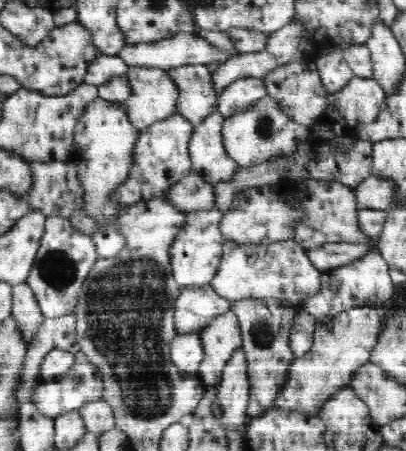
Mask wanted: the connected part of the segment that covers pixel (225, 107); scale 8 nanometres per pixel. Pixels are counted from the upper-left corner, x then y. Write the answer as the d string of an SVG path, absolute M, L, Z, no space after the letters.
M259 77L240 78L225 87L217 97L218 111L225 117L252 107L254 102L267 96L264 80Z

